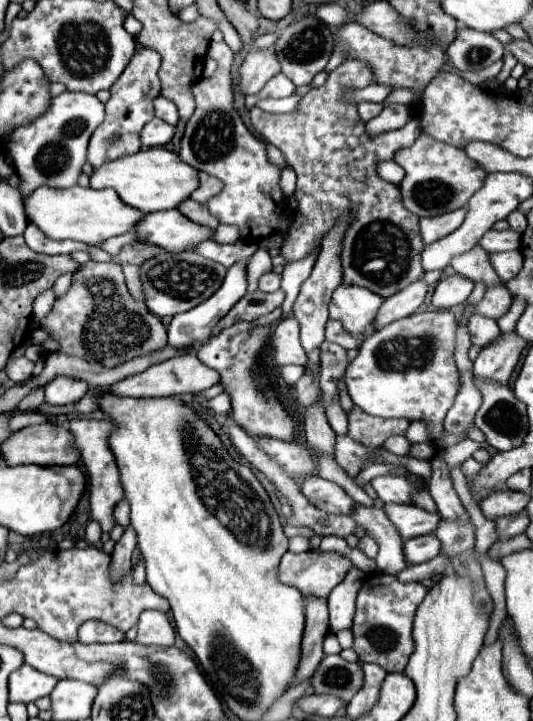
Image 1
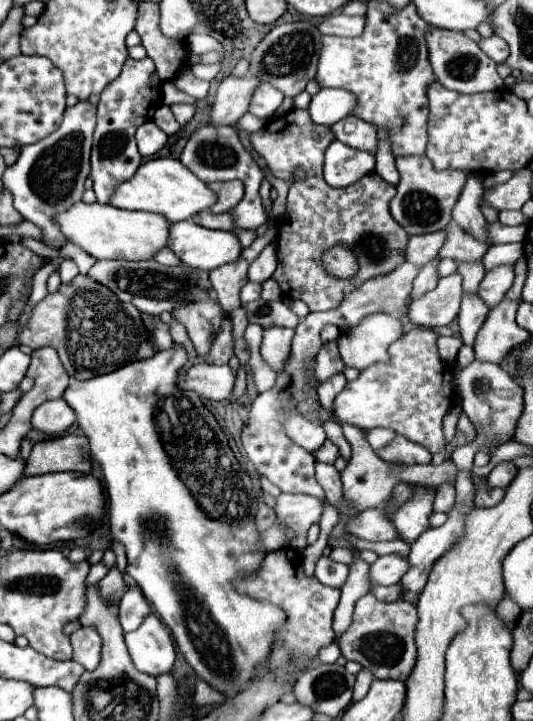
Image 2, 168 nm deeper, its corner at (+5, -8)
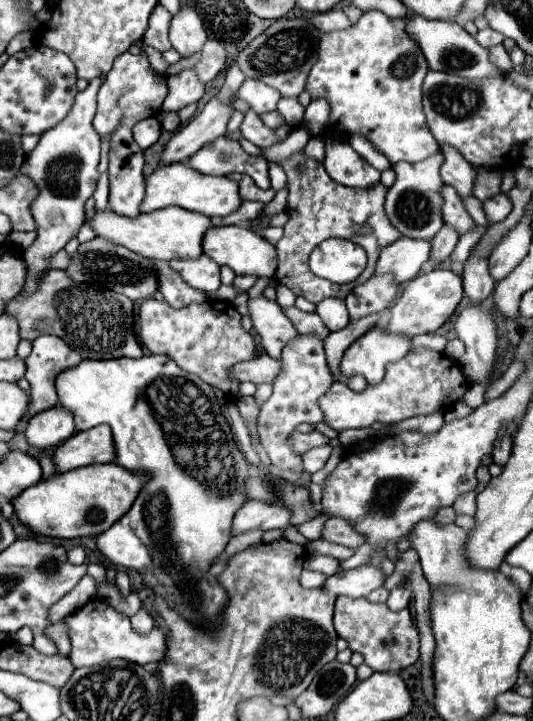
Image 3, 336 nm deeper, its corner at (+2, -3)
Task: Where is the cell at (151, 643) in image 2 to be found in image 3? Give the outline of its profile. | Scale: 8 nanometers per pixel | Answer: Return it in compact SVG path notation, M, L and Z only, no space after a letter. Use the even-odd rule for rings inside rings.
M102 599L88 601L82 609L68 615L66 621L70 627L70 661L74 663L74 667L92 667L112 659L126 659L138 665L146 665L152 661L160 663L168 651L168 637L160 627L154 627L150 633L142 635L132 629L130 619L126 615L114 611Z

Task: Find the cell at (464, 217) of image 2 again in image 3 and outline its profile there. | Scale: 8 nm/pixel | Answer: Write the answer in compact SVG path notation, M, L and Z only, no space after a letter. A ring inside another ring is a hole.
M440 149L444 155L444 165L440 169L442 181L446 185L452 185L462 199L472 195L472 187L476 181L476 169L464 161L454 149Z

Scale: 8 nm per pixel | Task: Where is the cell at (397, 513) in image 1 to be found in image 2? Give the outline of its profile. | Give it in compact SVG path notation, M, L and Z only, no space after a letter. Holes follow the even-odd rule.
M371 508L353 516L351 522L347 524L347 532L363 540L395 540L397 538L397 532L391 520L379 508Z

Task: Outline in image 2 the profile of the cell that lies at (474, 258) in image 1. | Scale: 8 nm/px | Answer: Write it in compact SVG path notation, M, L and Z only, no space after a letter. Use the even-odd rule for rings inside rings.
M451 222L445 228L445 232L447 232L447 238L439 252L441 258L455 258L459 264L473 262L473 260L481 260L489 248L487 242L481 242L471 234L465 234L465 230L461 230L461 226L457 226L455 222Z

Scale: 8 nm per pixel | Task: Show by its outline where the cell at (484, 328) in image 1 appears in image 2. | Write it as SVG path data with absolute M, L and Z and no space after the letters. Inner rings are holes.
M463 292L461 310L459 310L459 316L457 316L459 326L461 326L463 344L473 346L475 336L477 336L481 324L485 322L485 318L487 318L487 312L489 312L489 306L485 306L485 302L481 302L479 294Z

